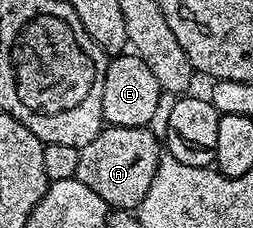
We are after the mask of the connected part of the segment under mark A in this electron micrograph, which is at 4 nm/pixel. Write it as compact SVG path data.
M106 126L87 146L79 150L77 180L92 189L111 209L133 211L141 206L163 158L163 143L149 127Z

